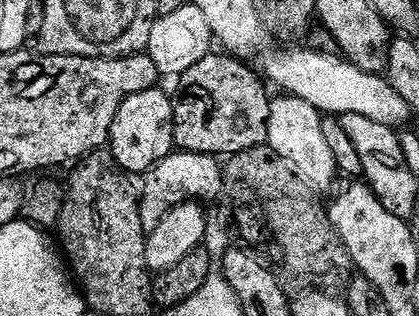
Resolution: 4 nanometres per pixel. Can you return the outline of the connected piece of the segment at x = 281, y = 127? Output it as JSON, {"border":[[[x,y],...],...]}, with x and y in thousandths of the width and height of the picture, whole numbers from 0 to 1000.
{"border":[[[666,301],[644,323],[640,377],[640,449],[661,491],[687,503],[711,557],[754,611],[785,601],[809,554],[800,491],[773,437],[768,361],[730,316],[695,301]]]}

